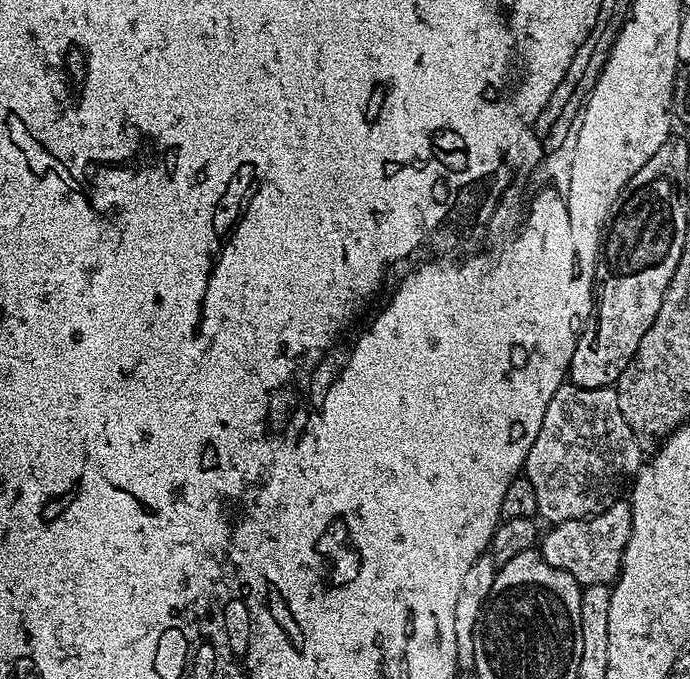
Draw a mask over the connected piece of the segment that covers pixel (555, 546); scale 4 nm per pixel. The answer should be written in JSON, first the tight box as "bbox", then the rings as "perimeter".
{"bbox":[538,498,632,586],"perimeter":[[[621,498],[612,503],[608,509],[602,514],[598,514],[597,516],[587,516],[585,520],[567,520],[566,522],[562,522],[561,524],[553,524],[547,530],[548,533],[543,533],[542,539],[538,544],[538,551],[541,556],[544,557],[544,560],[550,566],[554,566],[555,568],[561,568],[566,572],[566,574],[570,574],[573,578],[576,579],[576,583],[581,586],[587,586],[589,584],[606,584],[611,585],[613,581],[615,581],[616,577],[620,575],[620,567],[622,566],[622,554],[626,550],[626,542],[630,542],[630,530],[632,529],[632,506],[631,503],[627,499]]]}

